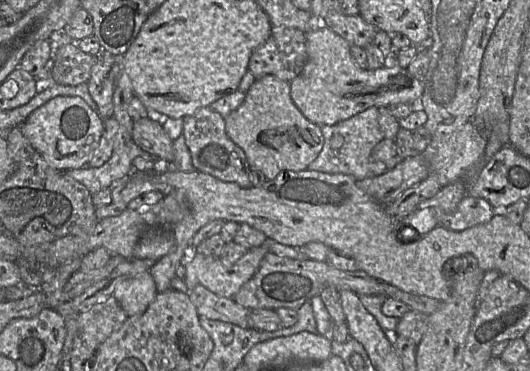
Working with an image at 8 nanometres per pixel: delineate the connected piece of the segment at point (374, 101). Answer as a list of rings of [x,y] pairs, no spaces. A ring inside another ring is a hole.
[[[319,25],[305,33],[307,60],[301,71],[290,81],[290,96],[300,112],[317,125],[335,125],[340,121],[370,108],[389,107],[393,104],[411,104],[417,106],[423,93],[422,81],[411,76],[407,70],[396,62],[379,69],[361,69],[351,54],[351,45],[344,38],[325,25]]]

